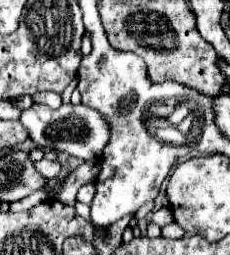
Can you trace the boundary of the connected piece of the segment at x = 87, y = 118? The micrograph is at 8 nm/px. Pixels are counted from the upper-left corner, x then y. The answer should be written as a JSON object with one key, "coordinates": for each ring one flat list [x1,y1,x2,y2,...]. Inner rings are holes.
{"coordinates":[[32,105,30,109,24,109,20,113,20,121,36,147,58,151,58,153,64,151,82,161,100,157,100,153,108,141,108,135,110,135,108,123,104,121,104,117,86,105,76,105,76,107,62,105,60,109,50,109,46,105]]}

